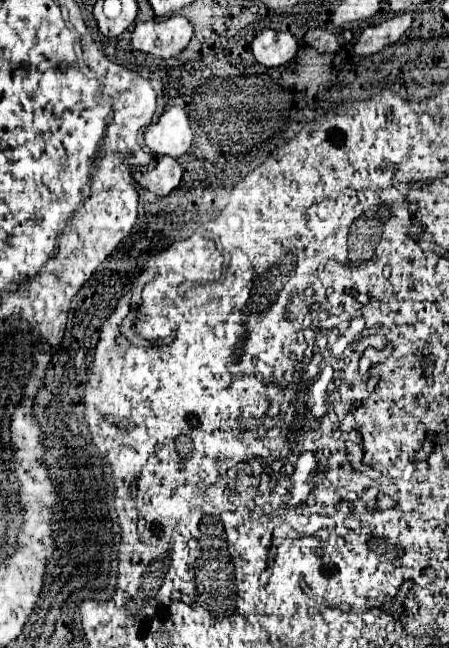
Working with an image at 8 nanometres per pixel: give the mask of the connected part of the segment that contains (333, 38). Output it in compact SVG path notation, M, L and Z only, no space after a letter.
M311 30L305 34L305 42L315 48L317 52L325 54L325 52L337 52L339 50L339 36L327 30Z

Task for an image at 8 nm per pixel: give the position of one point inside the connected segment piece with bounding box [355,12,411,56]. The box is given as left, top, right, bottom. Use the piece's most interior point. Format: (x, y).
(375, 38)

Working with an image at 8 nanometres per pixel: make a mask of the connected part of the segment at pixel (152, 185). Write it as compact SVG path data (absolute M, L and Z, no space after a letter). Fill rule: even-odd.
M163 156L157 160L153 170L141 172L137 176L137 182L139 182L139 186L143 186L145 190L149 190L155 196L167 196L179 186L181 174L183 174L183 170L177 164L177 160Z

